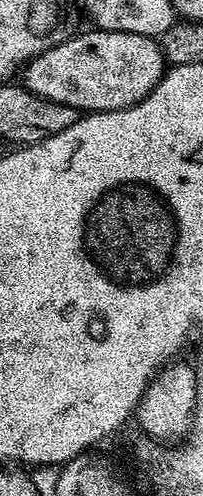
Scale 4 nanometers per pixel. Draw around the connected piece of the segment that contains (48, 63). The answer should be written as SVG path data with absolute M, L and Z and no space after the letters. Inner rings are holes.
M89 29L83 35L71 34L63 43L55 43L41 51L20 71L20 83L36 97L44 97L53 103L68 105L79 113L119 111L140 102L161 81L168 70L168 62L159 47L157 38L140 33L116 33Z

